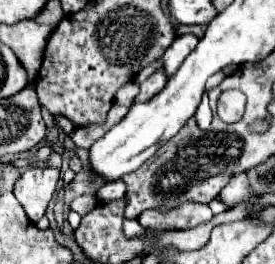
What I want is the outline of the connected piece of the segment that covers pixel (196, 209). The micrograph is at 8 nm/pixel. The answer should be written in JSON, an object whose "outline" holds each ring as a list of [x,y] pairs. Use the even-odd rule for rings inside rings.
{"outline":[[[184,202],[176,208],[170,208],[166,212],[162,210],[144,210],[140,216],[138,216],[138,222],[144,226],[144,228],[150,228],[150,226],[174,226],[178,230],[188,230],[188,228],[194,228],[206,220],[212,218],[212,212],[208,208],[208,204],[202,204],[202,202]]]}

